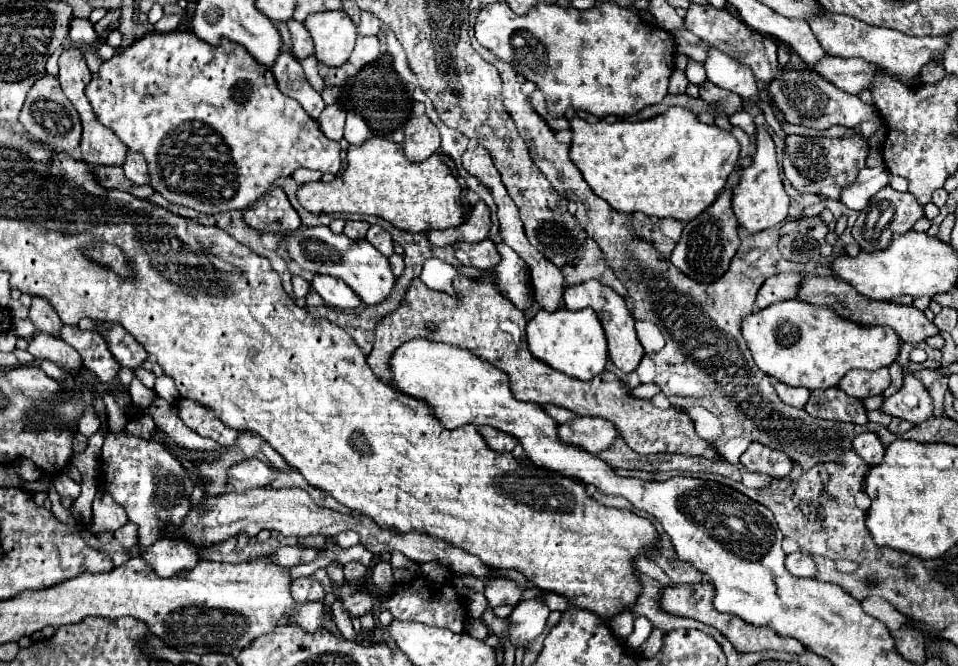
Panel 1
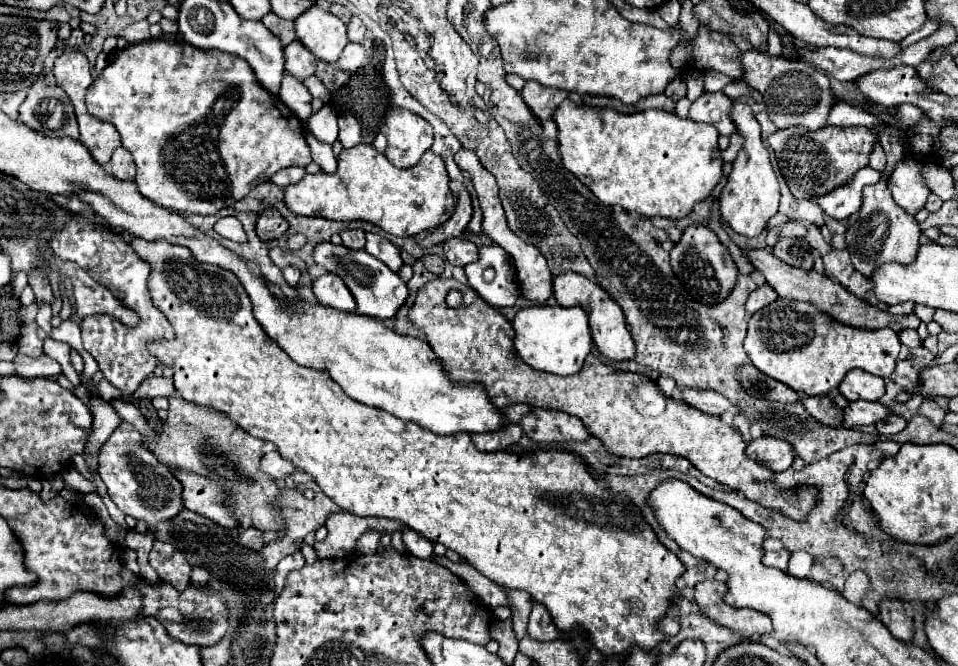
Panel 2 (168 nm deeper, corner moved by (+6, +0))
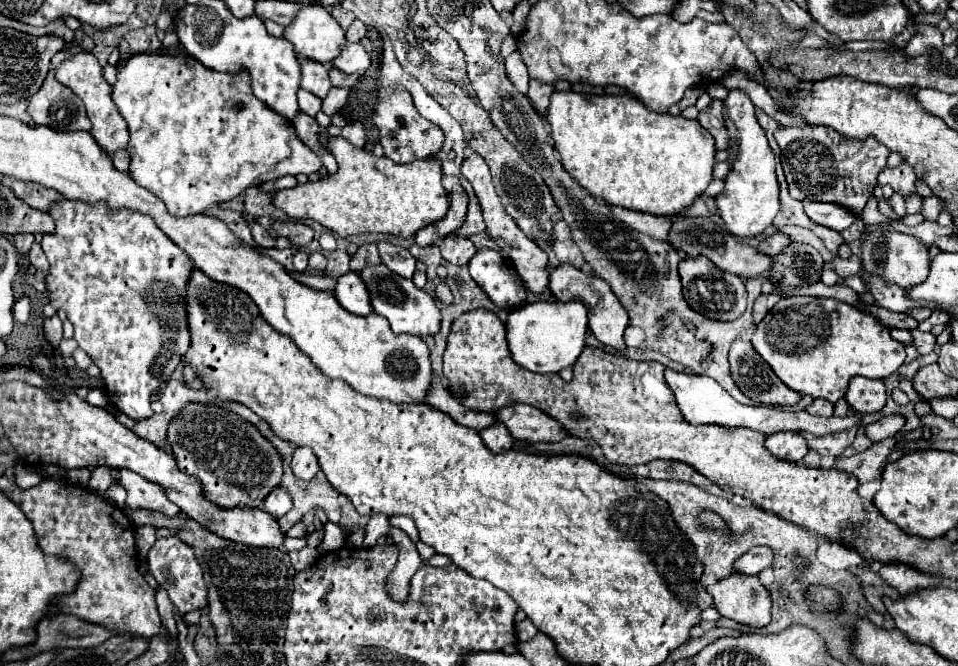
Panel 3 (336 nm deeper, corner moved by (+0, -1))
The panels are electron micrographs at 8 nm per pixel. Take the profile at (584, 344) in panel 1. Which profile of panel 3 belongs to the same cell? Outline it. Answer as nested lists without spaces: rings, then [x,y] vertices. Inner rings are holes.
[[[529,302],[523,304],[521,308],[515,308],[509,314],[507,320],[507,342],[509,342],[509,350],[513,360],[537,374],[559,374],[563,368],[573,368],[573,364],[577,362],[577,358],[581,356],[583,348],[587,346],[587,310],[581,302]]]

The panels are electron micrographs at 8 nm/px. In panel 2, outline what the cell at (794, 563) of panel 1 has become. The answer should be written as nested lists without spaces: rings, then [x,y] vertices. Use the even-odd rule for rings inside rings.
[[[781,549],[779,553],[773,553],[773,551],[765,551],[763,553],[763,565],[767,567],[777,567],[781,571],[787,569],[787,561],[789,561],[789,551],[787,549]]]

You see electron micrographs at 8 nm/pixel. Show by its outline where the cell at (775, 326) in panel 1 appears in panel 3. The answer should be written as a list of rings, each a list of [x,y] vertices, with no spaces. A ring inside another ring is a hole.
[[[791,296],[781,298],[773,310],[757,324],[751,338],[757,354],[773,368],[773,372],[795,392],[809,394],[811,398],[825,398],[837,402],[845,396],[847,384],[853,376],[865,378],[887,378],[905,360],[905,346],[891,338],[889,328],[877,322],[871,314],[865,314],[845,302],[833,298],[811,298],[811,296]]]

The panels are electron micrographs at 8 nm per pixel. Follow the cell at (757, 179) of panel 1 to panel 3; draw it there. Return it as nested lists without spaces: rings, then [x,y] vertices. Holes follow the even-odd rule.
[[[731,90],[729,96],[723,100],[723,116],[725,126],[729,130],[729,162],[731,170],[725,178],[725,190],[717,196],[717,208],[727,224],[727,230],[741,238],[751,238],[761,234],[773,218],[781,210],[779,202],[779,184],[775,174],[775,154],[755,118],[755,106],[751,98],[741,90]]]

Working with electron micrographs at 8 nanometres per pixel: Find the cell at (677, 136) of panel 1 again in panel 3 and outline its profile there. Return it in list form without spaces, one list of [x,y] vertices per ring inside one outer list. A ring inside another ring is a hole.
[[[553,92],[547,110],[551,136],[561,154],[565,170],[593,196],[605,198],[613,206],[647,212],[655,216],[675,216],[689,208],[713,180],[715,140],[697,122],[683,116],[657,114],[631,96],[593,96],[577,92]]]

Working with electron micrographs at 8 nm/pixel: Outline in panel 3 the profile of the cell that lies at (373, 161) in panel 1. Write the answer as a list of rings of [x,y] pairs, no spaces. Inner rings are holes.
[[[321,132],[321,142],[331,150],[331,154],[339,162],[339,170],[335,174],[323,176],[317,182],[305,182],[289,190],[279,190],[273,196],[273,204],[281,208],[283,212],[287,212],[287,216],[297,218],[297,220],[311,218],[319,222],[321,226],[333,230],[339,236],[351,236],[351,234],[361,234],[361,232],[387,232],[387,234],[395,234],[401,238],[411,238],[421,228],[445,218],[449,210],[449,196],[441,184],[443,168],[437,156],[429,156],[429,158],[423,158],[411,164],[395,164],[393,160],[385,156],[377,158],[375,154],[363,148],[355,148],[353,144],[345,142],[345,138],[341,136],[327,138],[325,132]]]

